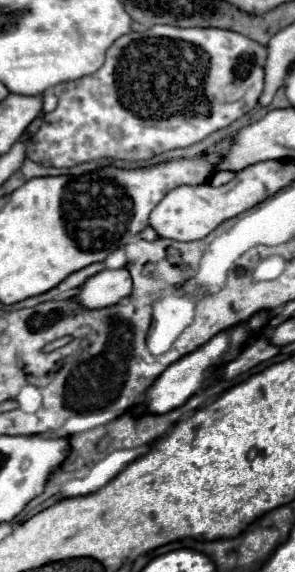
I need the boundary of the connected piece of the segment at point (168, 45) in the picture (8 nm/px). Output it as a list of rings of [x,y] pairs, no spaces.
[[[152,26],[146,32],[130,32],[120,36],[106,52],[106,62],[102,64],[100,70],[96,70],[94,74],[88,74],[84,78],[72,80],[72,82],[64,82],[60,86],[54,86],[54,94],[58,98],[58,108],[50,114],[44,114],[42,118],[42,126],[40,130],[26,142],[26,152],[28,158],[42,164],[42,166],[56,166],[56,168],[64,168],[64,166],[74,166],[80,162],[88,162],[88,160],[96,160],[96,158],[120,158],[120,160],[148,160],[154,154],[172,150],[172,148],[184,148],[184,146],[192,146],[200,140],[204,140],[208,134],[230,126],[234,120],[238,120],[240,116],[244,116],[246,112],[250,112],[262,90],[264,90],[264,64],[266,64],[266,46],[260,46],[258,42],[252,42],[250,38],[244,38],[242,34],[236,34],[232,30],[220,30],[220,28],[208,28],[208,30],[200,30],[200,28],[176,28],[176,26]]]

